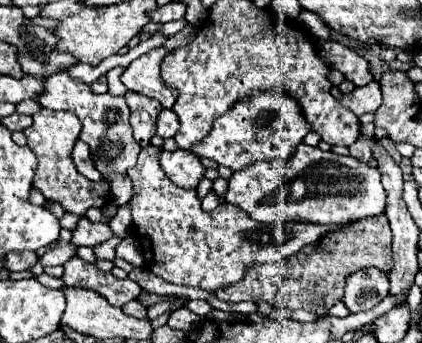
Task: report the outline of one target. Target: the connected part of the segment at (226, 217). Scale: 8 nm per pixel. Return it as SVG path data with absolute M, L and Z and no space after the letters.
M151 144L141 150L137 164L127 174L133 182L133 196L127 202L127 206L131 208L133 232L141 246L147 268L171 284L195 286L207 292L217 292L225 286L231 286L243 280L249 266L263 264L263 262L279 262L283 258L289 258L297 254L303 246L317 242L321 234L341 228L341 226L309 226L303 222L293 222L293 224L289 222L289 224L279 224L279 226L263 224L263 222L251 220L241 208L227 202L221 202L219 208L205 212L201 208L197 188L181 188L175 182L171 182L171 178L165 174L165 170L159 164L159 154L161 154L161 148L151 146Z

